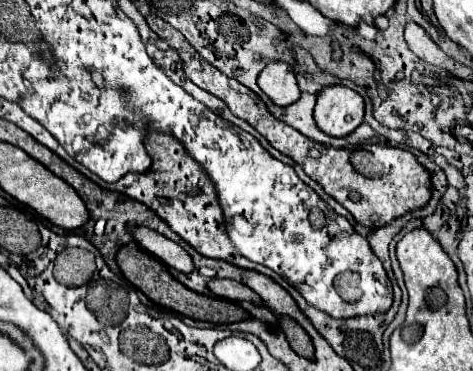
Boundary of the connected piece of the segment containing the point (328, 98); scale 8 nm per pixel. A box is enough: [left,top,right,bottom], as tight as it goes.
[314,85,364,137]

